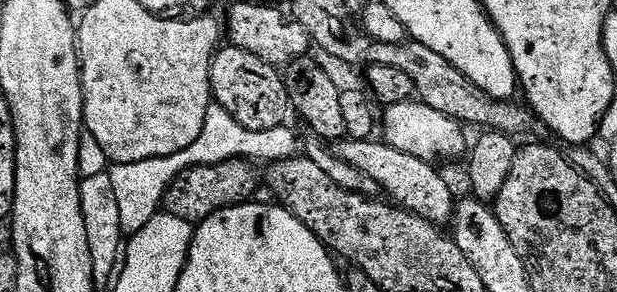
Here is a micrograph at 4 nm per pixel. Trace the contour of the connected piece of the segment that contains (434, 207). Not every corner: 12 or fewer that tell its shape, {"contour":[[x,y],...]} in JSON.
{"contour":[[346,135],[336,157],[375,179],[400,208],[454,220],[453,189],[434,162],[381,139]]}

